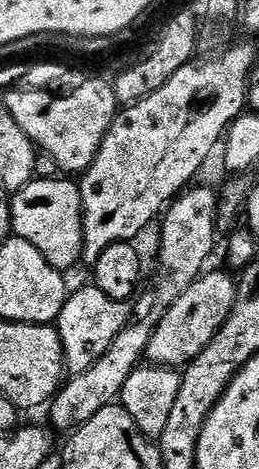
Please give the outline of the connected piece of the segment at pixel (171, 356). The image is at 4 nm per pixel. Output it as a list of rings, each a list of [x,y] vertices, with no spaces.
[[[210,271],[199,275],[198,279],[164,313],[164,321],[156,325],[152,333],[152,341],[148,341],[146,359],[151,364],[160,367],[173,367],[175,369],[185,368],[187,363],[200,357],[204,349],[208,349],[208,341],[220,333],[224,321],[232,313],[232,309],[238,300],[238,284],[235,276],[225,275],[222,271]]]

